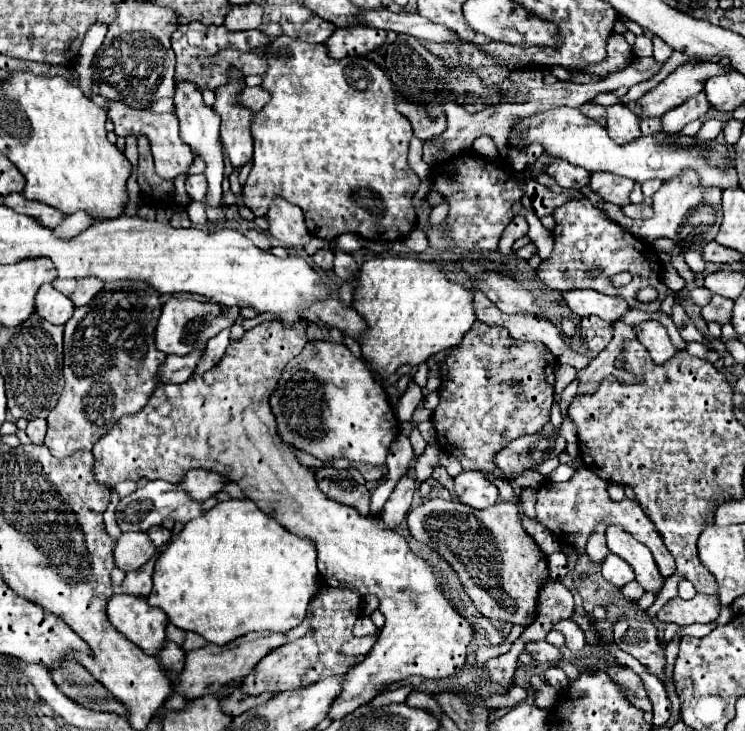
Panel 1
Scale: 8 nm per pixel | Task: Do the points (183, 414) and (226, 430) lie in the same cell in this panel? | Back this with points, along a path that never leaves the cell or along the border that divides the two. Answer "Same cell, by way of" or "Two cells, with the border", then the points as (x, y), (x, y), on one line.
Same cell, by way of (203, 423)

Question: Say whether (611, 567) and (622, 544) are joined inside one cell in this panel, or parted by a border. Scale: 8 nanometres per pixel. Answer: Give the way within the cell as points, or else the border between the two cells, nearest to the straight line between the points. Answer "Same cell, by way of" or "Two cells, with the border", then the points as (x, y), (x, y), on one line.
Two cells, with the border (611, 552), (628, 562), (628, 565), (634, 570), (635, 580)

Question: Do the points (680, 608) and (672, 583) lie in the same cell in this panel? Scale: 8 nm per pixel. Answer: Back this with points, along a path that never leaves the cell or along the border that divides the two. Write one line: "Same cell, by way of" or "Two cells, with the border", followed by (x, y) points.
Two cells, with the border (657, 616), (658, 611), (668, 601), (678, 596)

